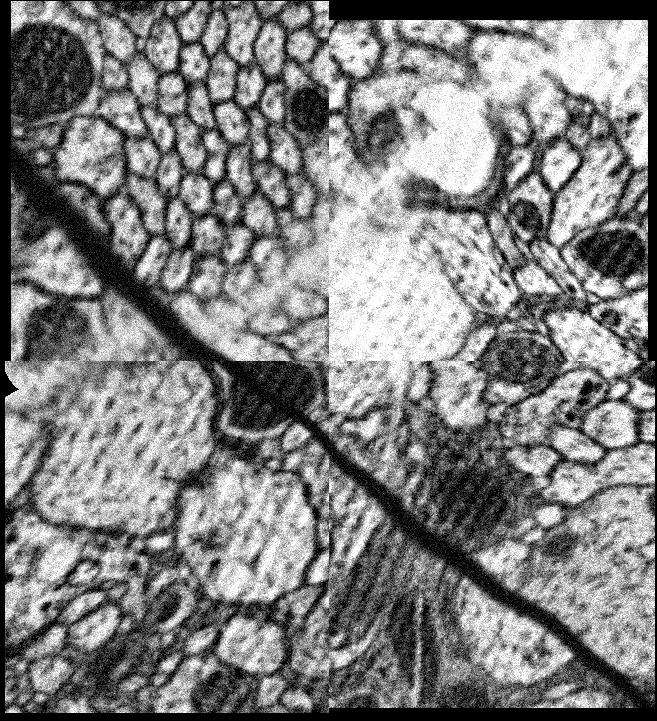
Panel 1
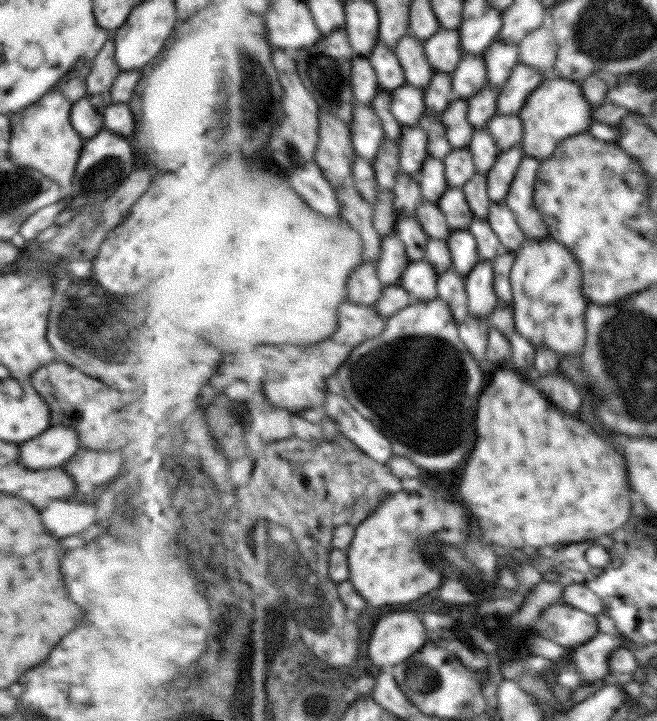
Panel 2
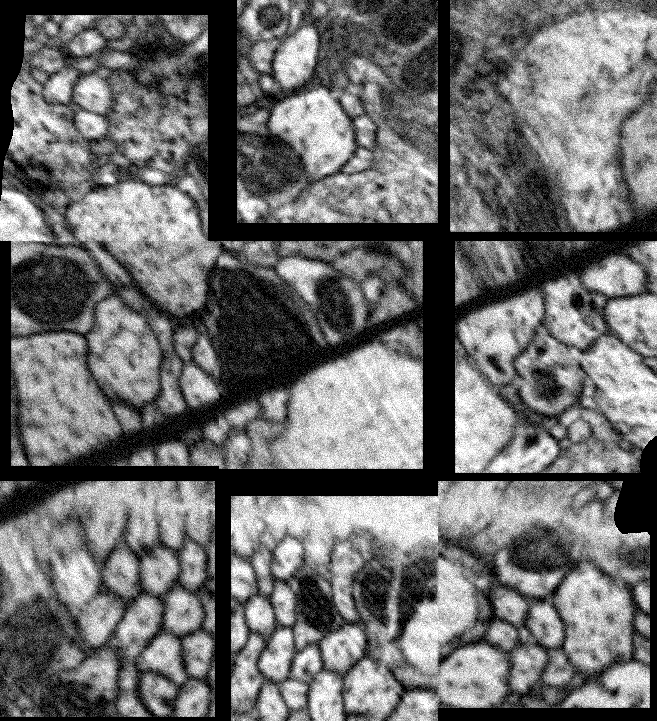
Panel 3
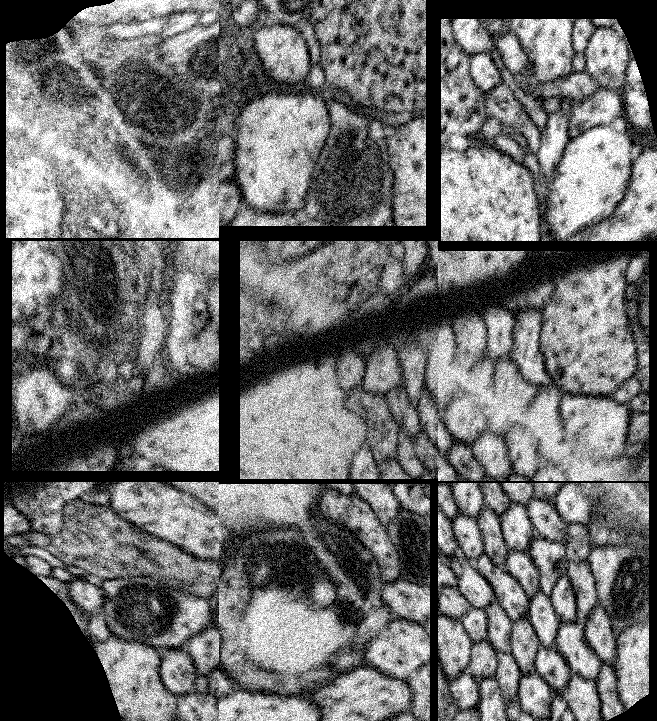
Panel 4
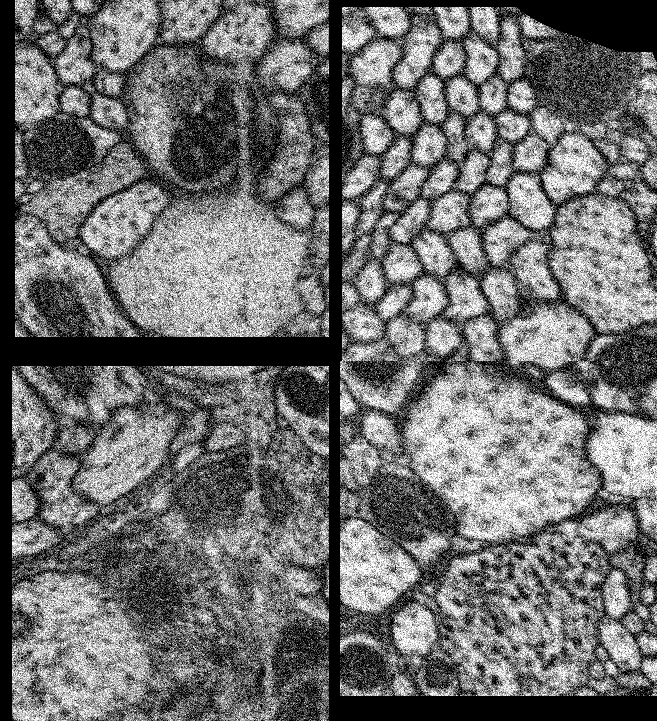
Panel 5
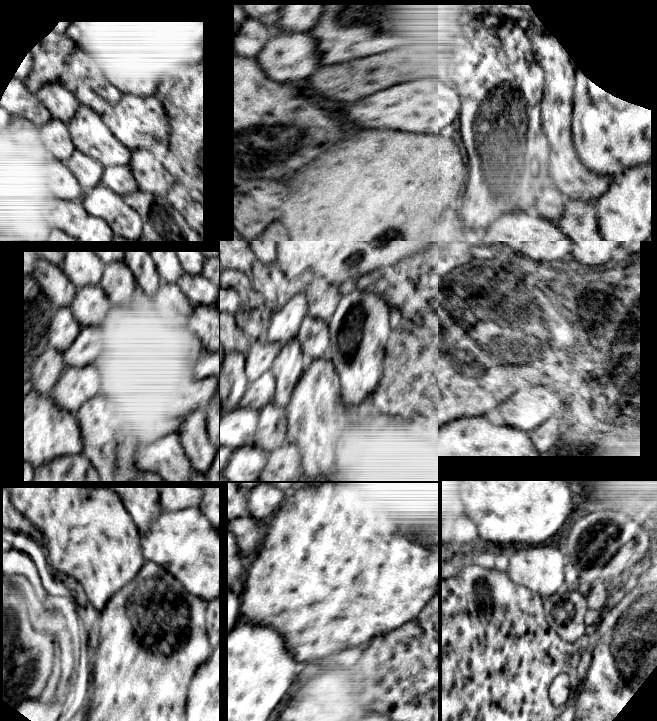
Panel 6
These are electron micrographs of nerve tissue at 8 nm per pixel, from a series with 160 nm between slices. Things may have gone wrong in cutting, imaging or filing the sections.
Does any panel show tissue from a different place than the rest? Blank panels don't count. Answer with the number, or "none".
none

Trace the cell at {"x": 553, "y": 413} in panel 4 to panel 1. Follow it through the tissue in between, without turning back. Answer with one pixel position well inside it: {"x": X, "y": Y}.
{"x": 140, "y": 157}

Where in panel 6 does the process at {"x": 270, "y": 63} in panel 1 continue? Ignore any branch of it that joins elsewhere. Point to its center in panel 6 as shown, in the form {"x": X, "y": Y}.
{"x": 123, "y": 221}

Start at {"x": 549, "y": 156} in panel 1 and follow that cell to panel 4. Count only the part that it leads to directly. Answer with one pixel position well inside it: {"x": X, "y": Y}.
{"x": 177, "y": 675}

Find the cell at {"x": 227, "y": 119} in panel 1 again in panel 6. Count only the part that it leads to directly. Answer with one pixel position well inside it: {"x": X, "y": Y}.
{"x": 168, "y": 304}

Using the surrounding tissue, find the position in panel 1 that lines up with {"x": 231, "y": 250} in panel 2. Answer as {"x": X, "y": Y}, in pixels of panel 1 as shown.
{"x": 416, "y": 293}

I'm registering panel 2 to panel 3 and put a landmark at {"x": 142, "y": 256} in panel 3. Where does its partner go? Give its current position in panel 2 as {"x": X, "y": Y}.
{"x": 545, "y": 441}

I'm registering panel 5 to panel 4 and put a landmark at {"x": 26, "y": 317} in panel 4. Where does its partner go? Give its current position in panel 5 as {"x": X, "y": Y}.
{"x": 60, "y": 568}

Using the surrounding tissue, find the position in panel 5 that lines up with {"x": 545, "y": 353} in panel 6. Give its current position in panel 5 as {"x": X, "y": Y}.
{"x": 207, "y": 552}

